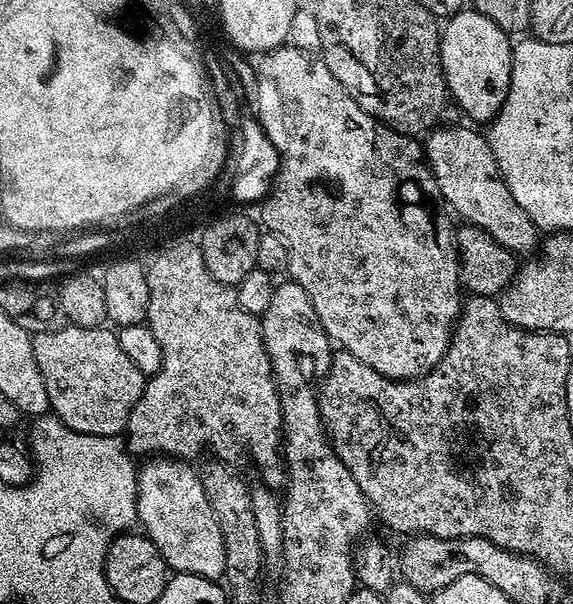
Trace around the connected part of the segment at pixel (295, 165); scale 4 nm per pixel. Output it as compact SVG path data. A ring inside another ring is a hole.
M291 46L274 48L265 53L258 64L258 77L254 80L253 107L258 107L256 119L261 124L264 134L271 140L279 156L278 172L272 179L269 195L261 201L263 229L276 234L284 242L288 250L286 268L290 272L289 279L308 294L308 302L312 302L312 310L316 310L316 318L330 335L331 341L341 351L352 354L364 362L364 366L372 366L376 374L386 376L390 380L419 380L427 376L433 368L444 358L447 346L450 345L450 333L458 323L459 315L464 307L464 292L460 287L460 269L458 267L458 246L456 232L442 216L437 216L425 204L426 195L434 188L434 176L430 172L430 165L426 163L426 153L423 145L417 139L411 138L405 132L397 132L389 128L382 121L370 116L340 86L336 74L328 70L328 66L317 55L296 49Z

